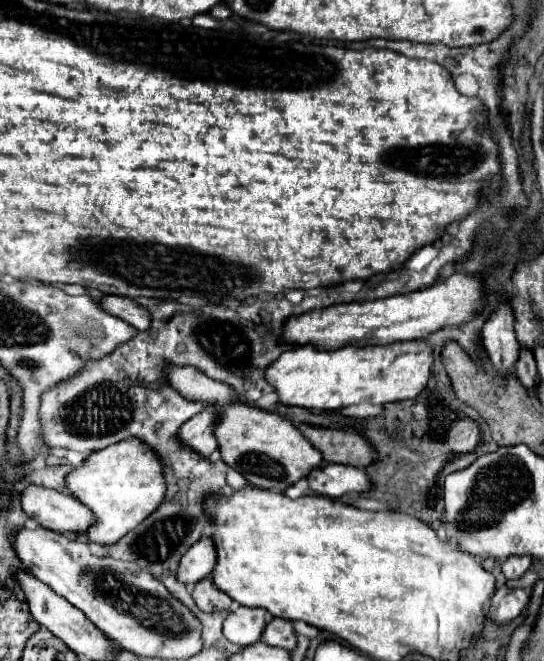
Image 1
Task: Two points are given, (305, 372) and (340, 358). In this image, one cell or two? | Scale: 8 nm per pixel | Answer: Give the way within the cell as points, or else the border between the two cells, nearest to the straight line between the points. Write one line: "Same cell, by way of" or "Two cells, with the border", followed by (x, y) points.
Same cell, by way of (305, 374), (322, 379)

